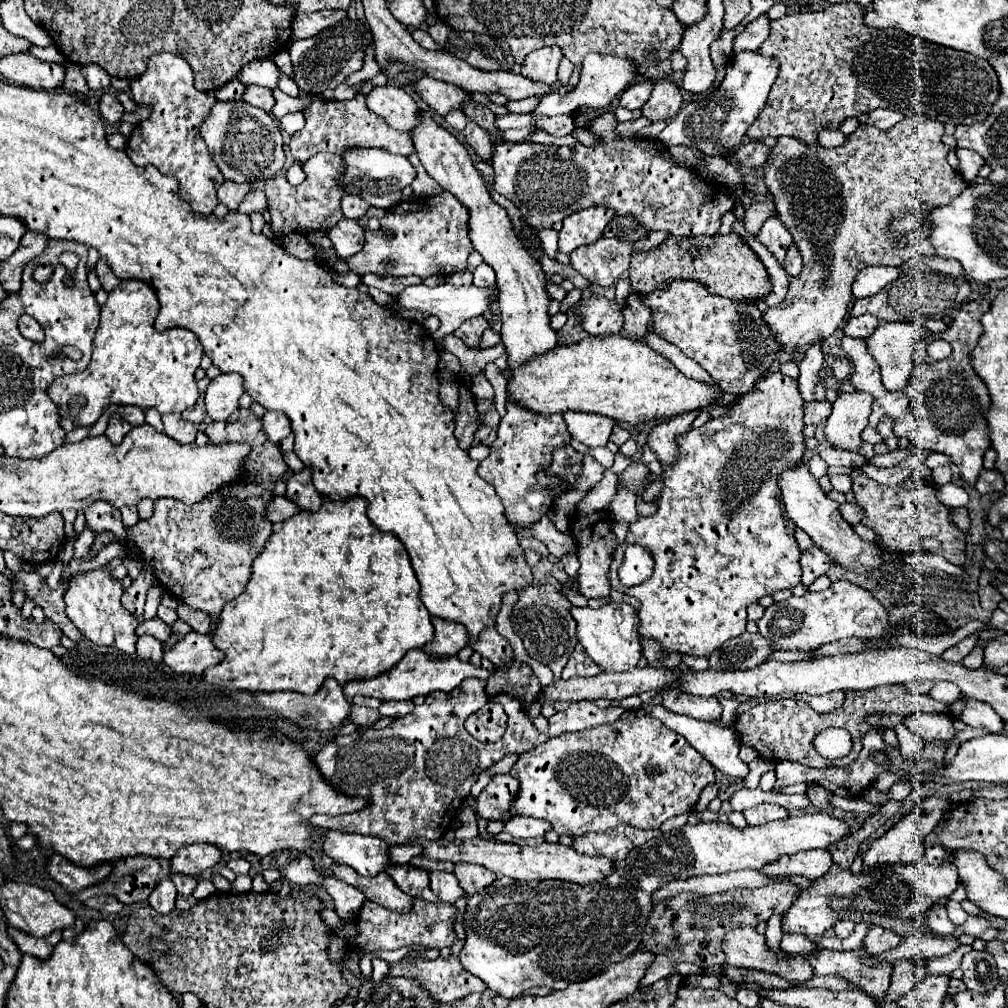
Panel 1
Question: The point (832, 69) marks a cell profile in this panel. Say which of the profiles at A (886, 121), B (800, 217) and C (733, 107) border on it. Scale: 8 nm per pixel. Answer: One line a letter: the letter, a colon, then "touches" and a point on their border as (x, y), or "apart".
A: touches (888, 109)
B: touches (798, 139)
C: touches (770, 86)

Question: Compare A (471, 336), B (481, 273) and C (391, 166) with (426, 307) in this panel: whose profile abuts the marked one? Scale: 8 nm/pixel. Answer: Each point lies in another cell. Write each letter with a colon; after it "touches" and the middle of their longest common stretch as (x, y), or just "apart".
A: touches (464, 321)
B: touches (483, 287)
C: apart

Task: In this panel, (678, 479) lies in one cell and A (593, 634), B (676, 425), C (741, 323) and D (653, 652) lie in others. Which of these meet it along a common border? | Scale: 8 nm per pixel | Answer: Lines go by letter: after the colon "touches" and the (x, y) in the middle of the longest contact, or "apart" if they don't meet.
A: touches (638, 624)
B: touches (677, 450)
C: touches (751, 389)
D: touches (655, 642)

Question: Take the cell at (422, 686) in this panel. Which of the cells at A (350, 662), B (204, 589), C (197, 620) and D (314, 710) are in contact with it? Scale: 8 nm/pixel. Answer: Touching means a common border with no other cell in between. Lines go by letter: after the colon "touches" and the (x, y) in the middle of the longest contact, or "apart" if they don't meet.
A: touches (385, 671)
B: apart
C: apart
D: touches (344, 694)

